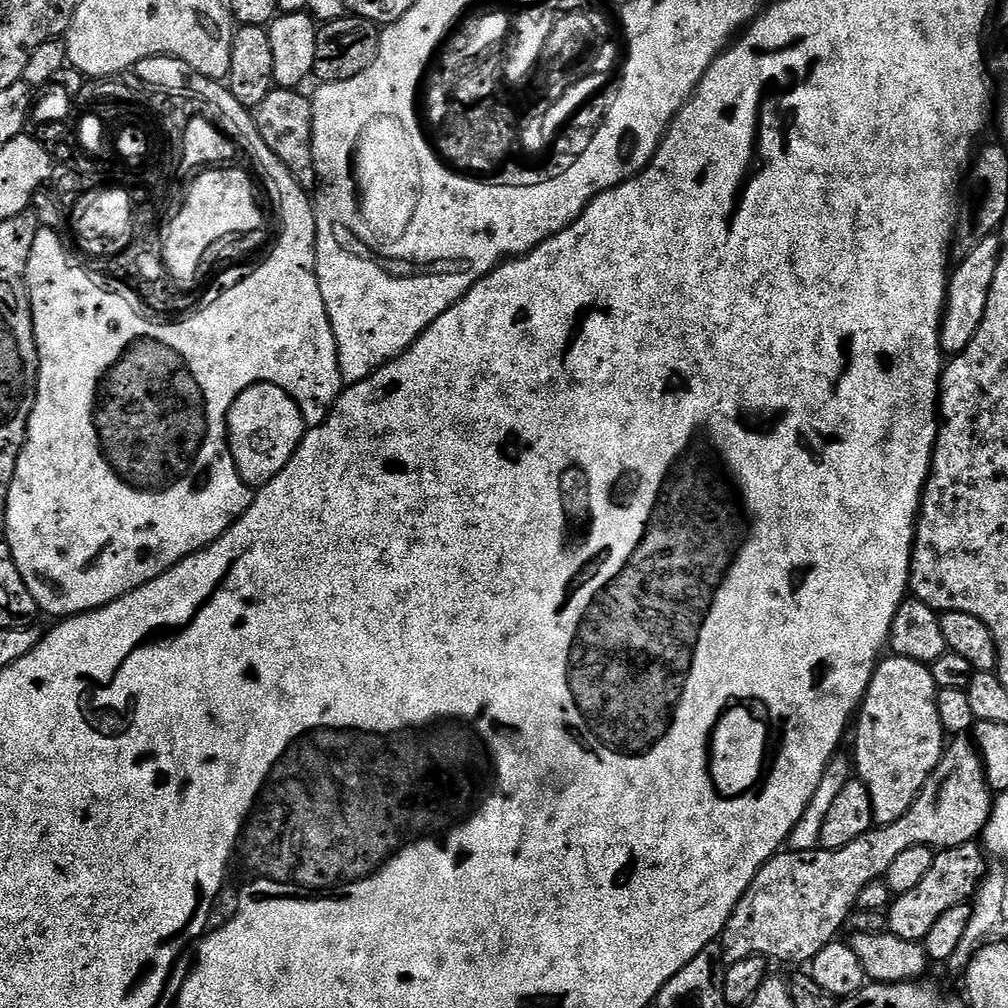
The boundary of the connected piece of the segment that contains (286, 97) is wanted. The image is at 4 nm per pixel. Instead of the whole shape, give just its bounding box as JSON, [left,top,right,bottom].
[254,87,318,190]

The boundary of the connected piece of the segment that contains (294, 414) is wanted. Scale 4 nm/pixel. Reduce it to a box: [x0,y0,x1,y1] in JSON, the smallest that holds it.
[227,383,307,490]

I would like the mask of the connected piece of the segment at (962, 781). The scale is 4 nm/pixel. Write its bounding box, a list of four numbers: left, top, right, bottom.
[719,738,993,964]

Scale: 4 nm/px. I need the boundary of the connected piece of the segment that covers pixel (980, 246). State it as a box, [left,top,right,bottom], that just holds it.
[940,235,999,354]

